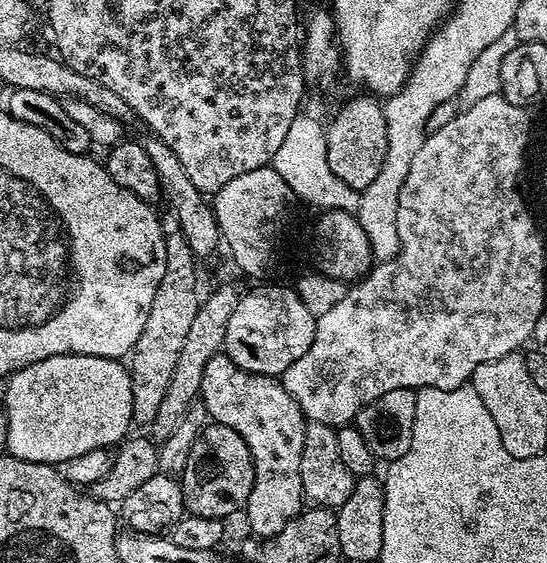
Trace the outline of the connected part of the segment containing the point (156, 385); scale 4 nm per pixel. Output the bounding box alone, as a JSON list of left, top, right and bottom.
[127,214,201,425]

